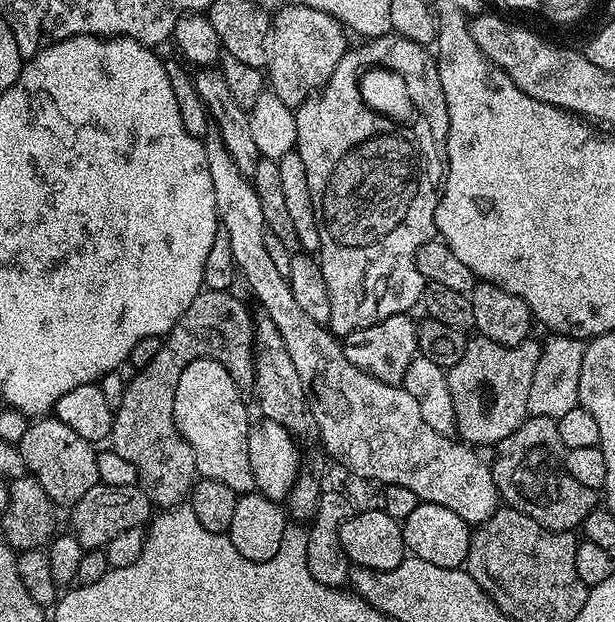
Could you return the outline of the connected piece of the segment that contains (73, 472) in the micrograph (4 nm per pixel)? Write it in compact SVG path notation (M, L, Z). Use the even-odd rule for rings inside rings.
M48 415L32 420L18 443L21 459L25 459L27 473L45 487L45 495L56 506L73 507L94 485L100 484L97 459L99 453L90 441L81 439L73 427L65 427L59 418Z

